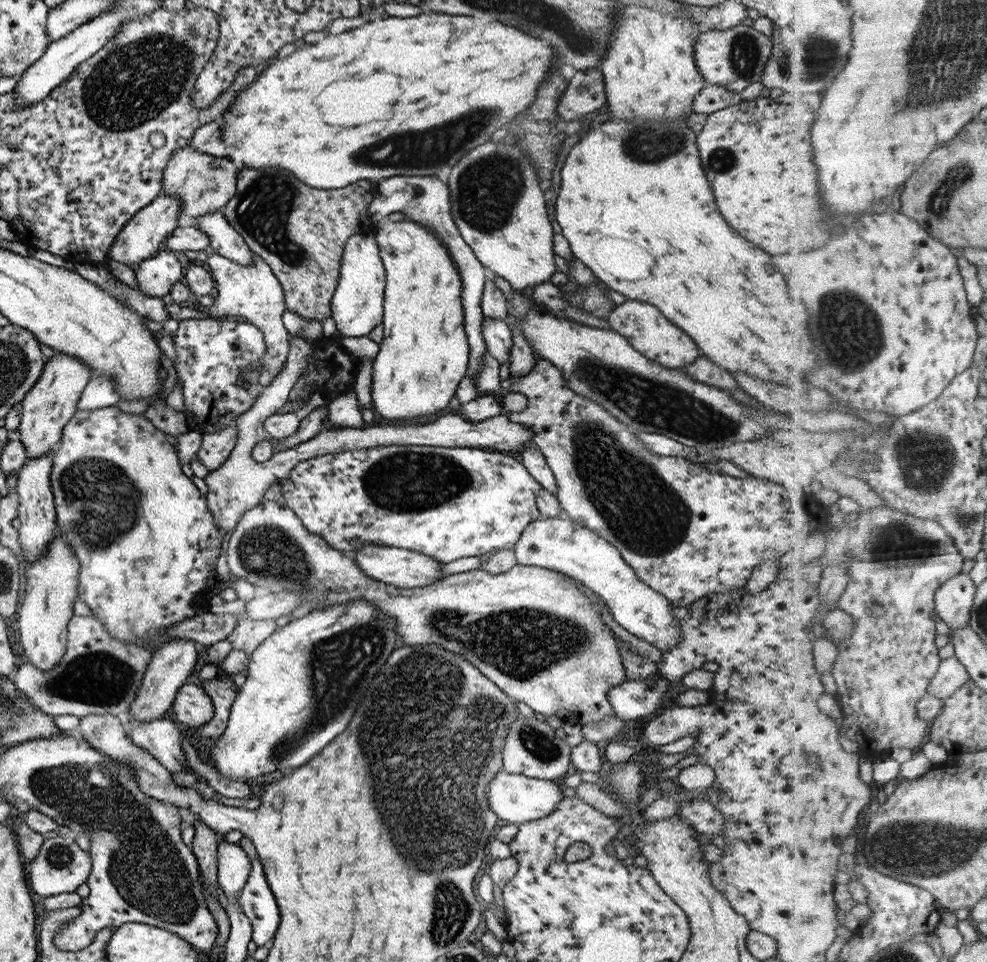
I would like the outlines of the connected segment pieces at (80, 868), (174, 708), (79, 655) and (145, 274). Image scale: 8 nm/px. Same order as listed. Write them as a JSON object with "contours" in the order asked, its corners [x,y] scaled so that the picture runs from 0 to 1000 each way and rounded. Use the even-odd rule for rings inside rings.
{"contours":[[[[73,868],[46,871],[40,880],[37,890],[29,894],[27,915],[29,923],[40,931],[50,932],[60,928],[76,927],[78,922],[87,917],[93,899],[91,888],[82,884],[75,875]]],[[[187,710],[181,714],[172,737],[180,748],[179,753],[187,753],[194,757],[203,756],[203,753],[214,748],[217,738],[210,720],[196,710]]],[[[73,639],[68,648],[67,675],[64,682],[50,696],[41,698],[33,690],[23,686],[22,690],[13,695],[9,706],[14,714],[27,729],[40,737],[40,740],[51,743],[73,742],[74,744],[112,743],[125,745],[137,727],[139,716],[142,714],[154,678],[149,673],[135,669],[125,669],[108,661],[104,651],[94,640]]],[[[163,260],[138,274],[135,283],[141,297],[139,301],[150,309],[163,311],[183,289],[183,281],[185,279],[175,262]]]]}

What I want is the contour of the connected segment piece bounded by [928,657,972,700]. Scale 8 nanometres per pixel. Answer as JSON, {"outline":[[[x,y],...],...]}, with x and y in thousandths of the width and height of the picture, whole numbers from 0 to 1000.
{"outline":[[[971,684],[957,685],[952,690],[948,704],[943,708],[940,721],[952,723],[953,728],[958,728],[984,706],[984,700]]]}

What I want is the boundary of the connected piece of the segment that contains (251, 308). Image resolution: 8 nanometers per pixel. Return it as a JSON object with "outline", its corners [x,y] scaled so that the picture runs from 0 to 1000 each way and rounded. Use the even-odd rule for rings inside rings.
{"outline":[[[214,258],[208,261],[210,266],[208,277],[213,282],[217,293],[217,315],[213,318],[211,328],[217,332],[240,328],[264,344],[270,363],[262,375],[264,384],[259,386],[256,395],[270,402],[289,378],[294,352],[294,347],[285,334],[289,318],[283,292],[273,275],[257,263],[253,275],[243,275],[225,267]]]}

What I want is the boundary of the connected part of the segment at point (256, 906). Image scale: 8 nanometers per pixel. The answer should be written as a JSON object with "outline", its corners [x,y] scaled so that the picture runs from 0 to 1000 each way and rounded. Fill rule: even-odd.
{"outline":[[[245,869],[239,877],[248,886],[253,896],[253,905],[241,931],[243,943],[254,962],[254,977],[264,983],[275,977],[283,960],[283,949],[279,932],[268,915],[268,910],[256,877]]]}

